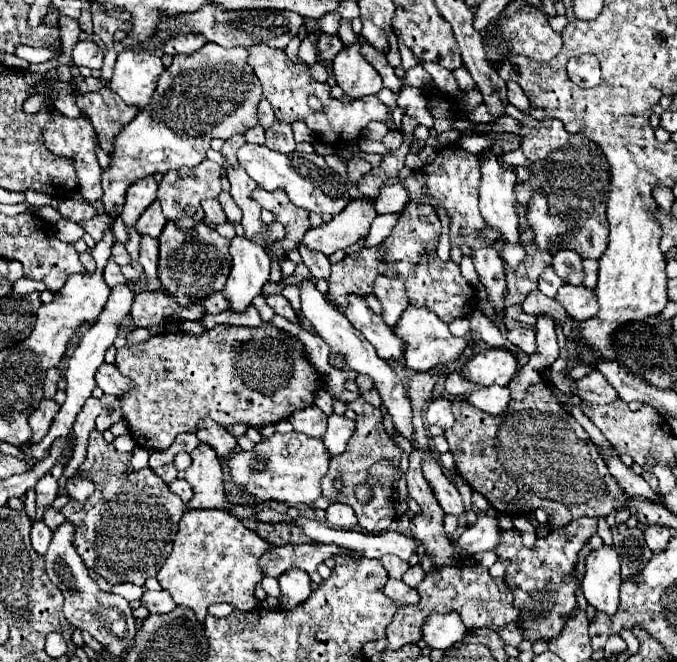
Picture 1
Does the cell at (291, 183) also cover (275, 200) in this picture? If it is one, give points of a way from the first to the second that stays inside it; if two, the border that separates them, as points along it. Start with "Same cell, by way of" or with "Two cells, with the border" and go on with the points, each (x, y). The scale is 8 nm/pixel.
Two cells, with the border (257, 186), (269, 192), (283, 189), (294, 205), (309, 212)

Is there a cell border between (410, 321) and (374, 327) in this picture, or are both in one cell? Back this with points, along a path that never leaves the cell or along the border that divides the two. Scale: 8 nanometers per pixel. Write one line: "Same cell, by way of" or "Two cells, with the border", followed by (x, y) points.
Two cells, with the border (393, 328), (394, 333), (396, 333), (396, 335), (399, 335), (401, 337), (401, 340), (404, 340), (404, 343), (406, 344), (403, 362)

